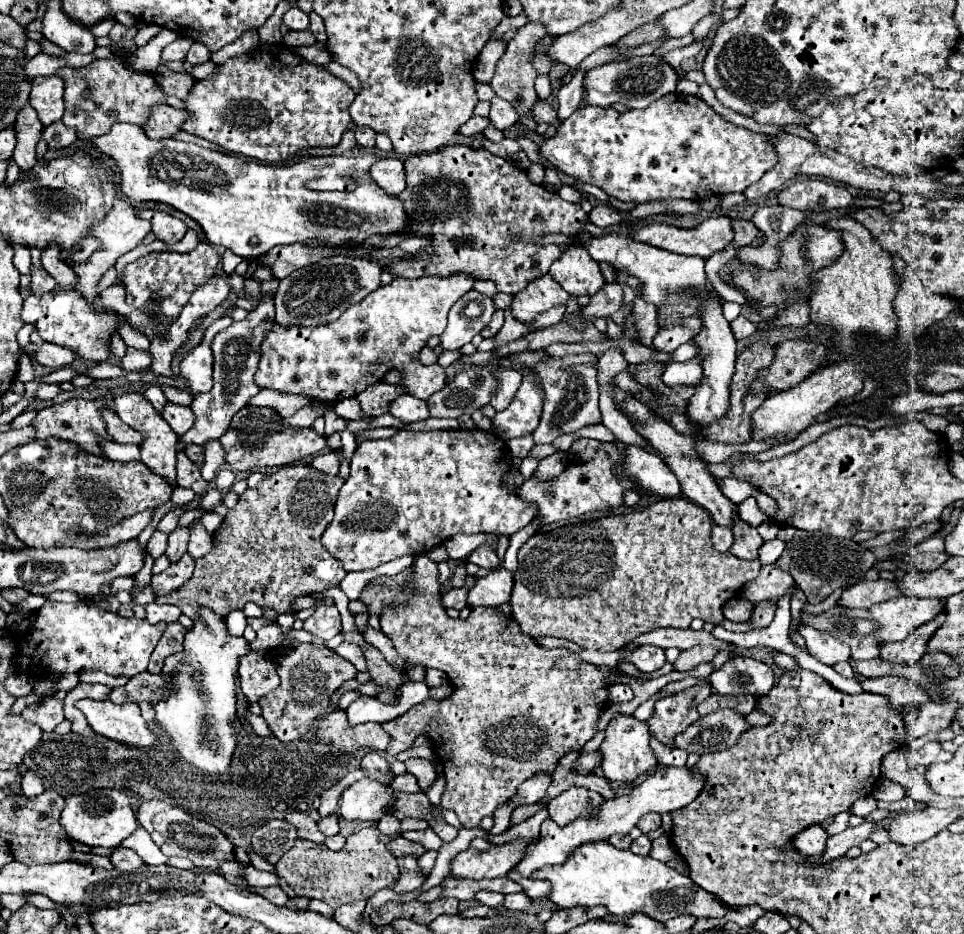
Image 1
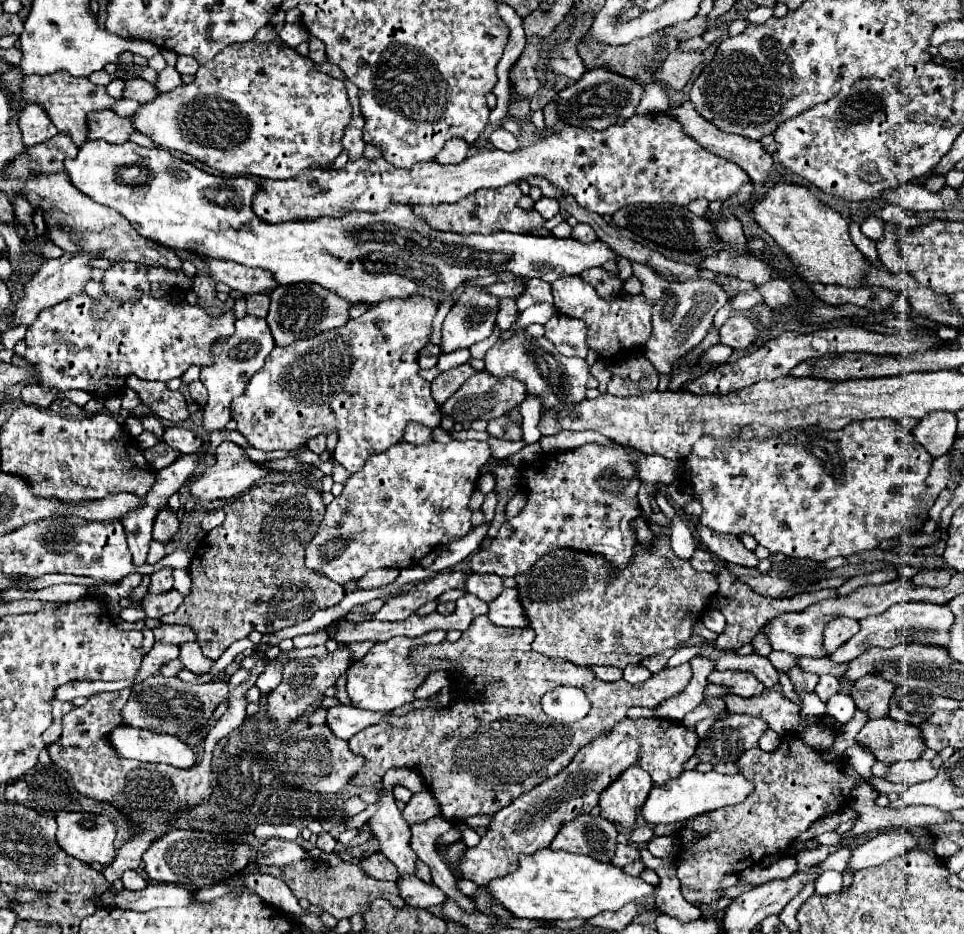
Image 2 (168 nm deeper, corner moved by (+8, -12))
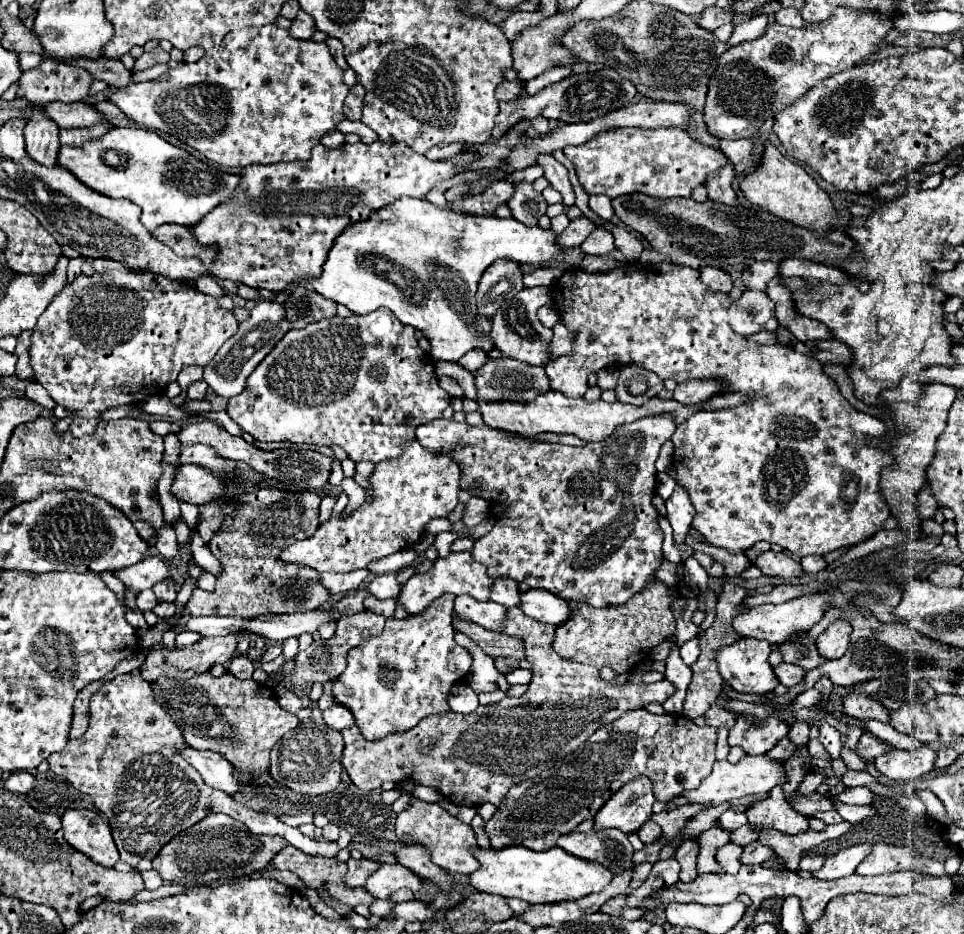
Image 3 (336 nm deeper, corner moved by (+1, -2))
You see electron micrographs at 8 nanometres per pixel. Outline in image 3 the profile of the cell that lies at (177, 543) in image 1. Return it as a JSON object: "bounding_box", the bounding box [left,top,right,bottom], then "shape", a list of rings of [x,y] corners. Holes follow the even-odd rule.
{"bounding_box":[154,580,176,602],"shape":[[[166,580],[166,582],[158,582],[154,588],[156,600],[158,602],[174,602],[176,600],[176,590],[174,590],[174,580]]]}

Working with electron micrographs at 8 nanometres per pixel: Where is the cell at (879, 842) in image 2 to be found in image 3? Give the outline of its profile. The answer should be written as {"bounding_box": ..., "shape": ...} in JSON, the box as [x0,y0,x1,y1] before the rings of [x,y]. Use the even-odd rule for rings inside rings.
{"bounding_box":[812,844,870,880],"shape":[[[856,844],[846,850],[840,850],[834,856],[828,856],[824,866],[820,870],[812,872],[812,876],[818,880],[836,880],[836,878],[854,874],[858,864],[864,860],[864,854],[868,854],[868,850],[870,850],[868,846],[870,844]]]}

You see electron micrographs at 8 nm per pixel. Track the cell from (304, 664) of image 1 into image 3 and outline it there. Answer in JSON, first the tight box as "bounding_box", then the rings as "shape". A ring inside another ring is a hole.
{"bounding_box":[292,610,386,684],"shape":[[[362,610],[354,616],[346,616],[340,618],[340,622],[336,622],[336,634],[328,640],[314,640],[304,652],[298,652],[296,656],[296,670],[292,676],[294,684],[314,684],[314,682],[328,682],[328,680],[336,680],[346,666],[346,654],[350,648],[356,648],[362,640],[380,634],[384,628],[386,618],[378,616],[370,610]]]}

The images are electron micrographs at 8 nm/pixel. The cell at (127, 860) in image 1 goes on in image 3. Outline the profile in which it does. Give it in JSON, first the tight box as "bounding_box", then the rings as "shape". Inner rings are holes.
{"bounding_box":[142,870,164,890],"shape":[[[146,870],[142,872],[142,878],[144,878],[144,886],[146,890],[156,890],[164,884],[164,880],[160,878],[160,874],[156,874],[156,870]]]}

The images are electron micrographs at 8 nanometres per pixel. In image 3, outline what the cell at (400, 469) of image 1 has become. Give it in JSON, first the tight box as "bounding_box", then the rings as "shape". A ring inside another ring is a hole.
{"bounding_box":[278,440,460,572],"shape":[[[418,440],[406,442],[400,458],[376,464],[376,472],[370,478],[374,500],[366,498],[366,502],[346,520],[330,518],[310,538],[294,542],[292,546],[284,548],[278,558],[282,562],[310,566],[318,572],[352,572],[358,568],[366,568],[372,560],[378,560],[378,558],[390,556],[398,550],[414,546],[420,540],[420,536],[424,534],[424,524],[428,520],[448,516],[454,510],[454,506],[458,504],[458,494],[460,494],[458,482],[460,482],[460,468],[452,458],[448,458],[448,454],[432,454],[426,448],[422,448]]]}

